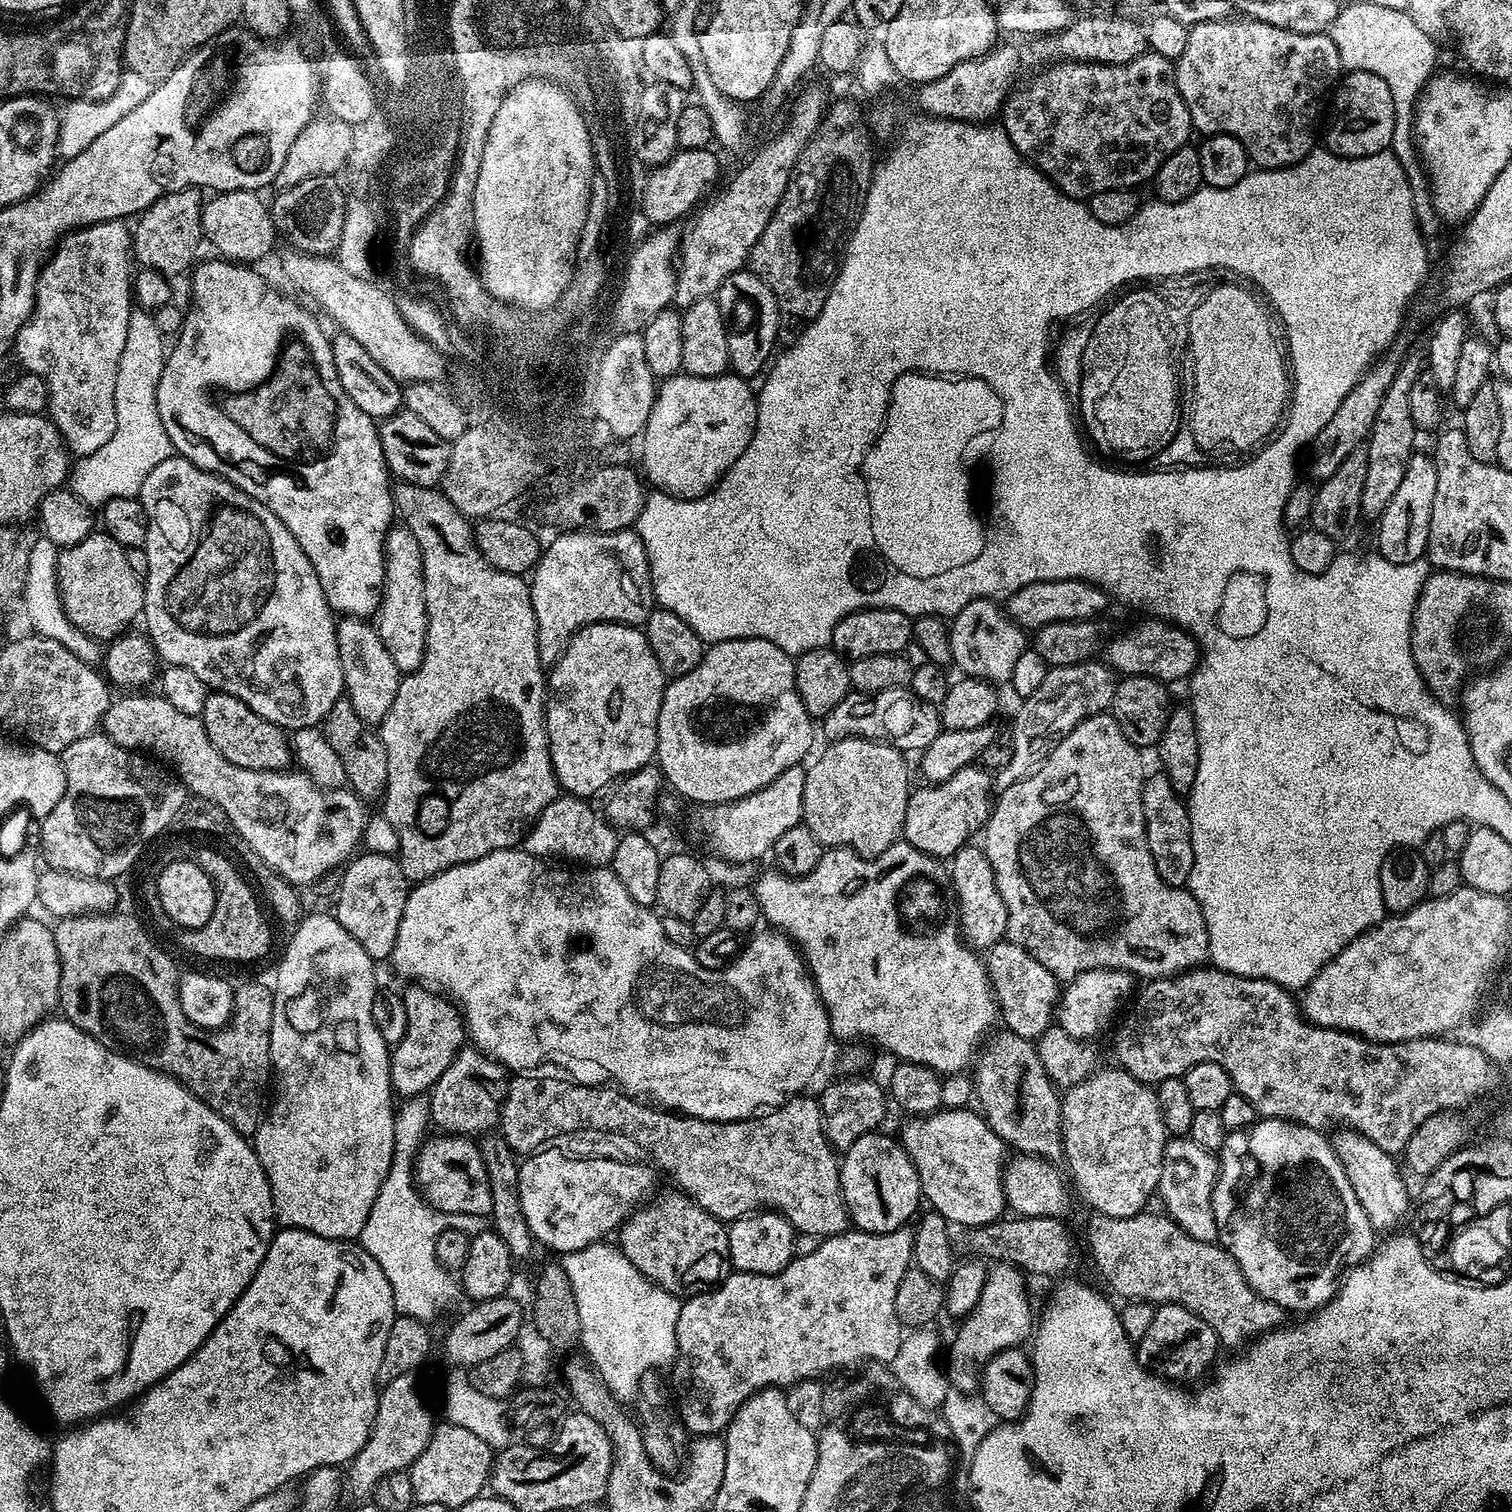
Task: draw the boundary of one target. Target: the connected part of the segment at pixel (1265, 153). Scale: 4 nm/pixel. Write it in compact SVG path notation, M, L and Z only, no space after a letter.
M1247 18L1189 27L1186 51L1174 67L1176 85L1186 102L1186 110L1190 110L1193 129L1197 133L1238 138L1249 161L1260 170L1289 168L1314 151L1318 144L1316 123L1322 120L1320 107L1323 104L1325 107L1326 93L1333 87L1332 76L1339 77L1342 72L1338 47L1328 34L1290 34L1290 30Z

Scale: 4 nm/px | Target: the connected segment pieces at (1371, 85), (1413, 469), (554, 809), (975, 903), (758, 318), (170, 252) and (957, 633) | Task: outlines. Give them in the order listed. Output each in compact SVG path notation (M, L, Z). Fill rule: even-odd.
M1349 71L1339 84L1330 96L1332 113L1326 116L1328 129L1322 132L1323 143L1324 140L1328 143L1325 144L1327 151L1346 158L1362 158L1389 151L1395 126L1394 100L1391 98L1390 87L1378 74L1357 71Z
M1414 454L1408 463L1406 475L1394 493L1394 498L1379 516L1380 533L1376 540L1380 543L1379 555L1395 564L1405 564L1421 559L1428 551L1428 531L1430 530L1430 514L1434 506L1434 490L1438 486L1436 462L1431 455Z
M557 795L556 799L550 802L550 806L542 810L542 814L532 825L528 835L524 837L523 851L532 856L571 862L576 866L602 868L611 865L620 836L617 829L609 824L601 813L599 816L588 804L591 803L579 796ZM568 860L573 860L573 862Z
M969 842L956 851L960 860L951 857L952 888L960 895L960 924L964 927L963 943L973 950L987 950L999 940L1005 939L1008 930L1008 911L1006 904L1002 902L1002 896L998 894L994 870L986 858L983 847L976 845L975 848L974 844Z
M741 270L723 280L714 299L722 310L722 322L726 326L731 371L745 378L759 377L773 359L772 347L776 344L776 331L780 328L780 320L782 321L782 313L774 294L751 270Z
M198 188L168 192L140 213L135 221L136 228L134 224L134 231L130 236L130 248L134 253L135 263L136 260L138 262L137 265L158 270L169 278L175 278L179 272L187 273L193 267L197 259L196 251L204 240L202 218L206 200L200 196L203 195Z
M995 599L975 600L966 606L957 616L951 617L948 633L952 664L961 668L964 676L973 676L975 680L987 680L993 686L1007 685L1014 674L1014 665L1026 647L1025 629L1008 619L1008 613L1000 608Z

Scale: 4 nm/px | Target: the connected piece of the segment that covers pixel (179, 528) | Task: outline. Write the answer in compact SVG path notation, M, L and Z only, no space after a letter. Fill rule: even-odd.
M188 460L182 464L182 470L186 470L188 480L184 484L184 490L174 494L162 494L162 500L156 506L150 506L148 529L146 530L146 542L144 550L149 562L148 575L143 577L144 582L144 610L142 624L146 629L146 635L156 647L156 655L165 665L182 666L192 670L212 690L229 692L234 698L246 702L250 710L257 712L262 718L277 724L285 730L297 730L299 728L317 727L326 718L330 706L338 702L345 695L344 675L342 674L342 662L338 654L338 642L336 641L336 620L334 613L324 597L322 586L318 582L318 574L314 566L306 558L306 554L298 546L298 542L286 530L286 526L275 516L262 502L258 502L253 496L247 496L241 488L235 488L229 480L216 476L213 472L202 470L198 465L191 464Z

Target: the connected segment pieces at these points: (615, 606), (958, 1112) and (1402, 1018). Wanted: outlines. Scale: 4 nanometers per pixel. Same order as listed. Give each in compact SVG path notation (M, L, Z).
M564 530L552 545L540 553L540 560L530 573L532 605L538 634L538 654L545 666L556 663L564 647L579 628L588 624L615 622L617 624L643 625L654 607L652 575L648 569L648 555L635 531L594 532L591 530Z
M967 1107L963 1108L947 1108L939 1112L931 1112L928 1116L914 1116L905 1119L905 1124L900 1128L900 1136L898 1135L899 1143L903 1144L905 1152L908 1157L912 1159L912 1165L916 1167L916 1173L920 1179L920 1190L925 1201L930 1203L931 1211L942 1214L947 1218L949 1225L957 1226L956 1224L965 1224L965 1229L976 1228L979 1225L994 1223L1001 1219L1005 1215L1006 1205L1004 1199L1004 1173L1006 1165L1006 1157L1004 1158L1004 1152L1006 1153L1006 1145L1001 1140L998 1134L994 1134L994 1130L989 1126L987 1119L983 1115L970 1112Z
M1462 886L1454 894L1425 898L1409 912L1385 915L1379 924L1347 944L1303 989L1304 997L1299 997L1298 1003L1304 1019L1318 1028L1354 1032L1381 1044L1452 1034L1479 1010L1488 992L1502 942L1508 936L1508 902L1505 897Z

